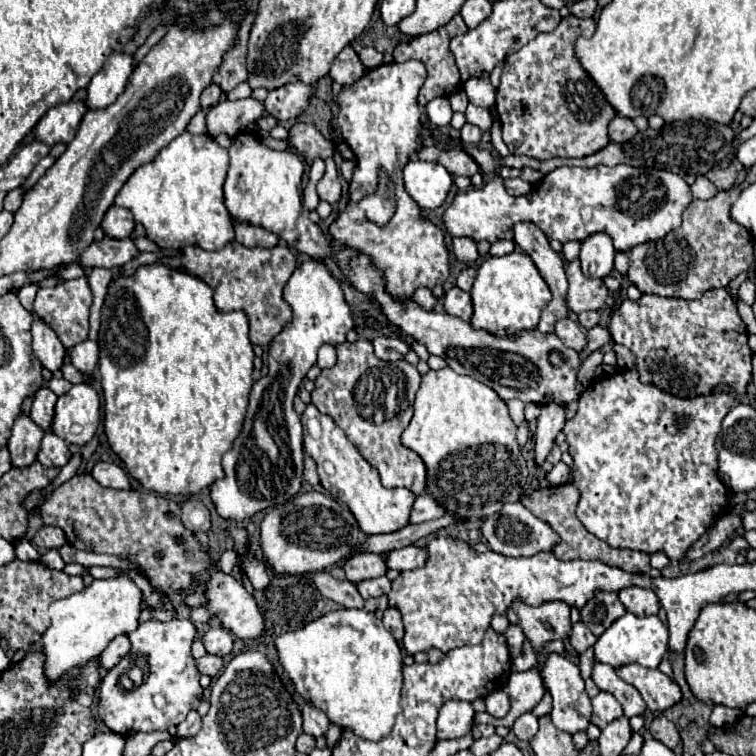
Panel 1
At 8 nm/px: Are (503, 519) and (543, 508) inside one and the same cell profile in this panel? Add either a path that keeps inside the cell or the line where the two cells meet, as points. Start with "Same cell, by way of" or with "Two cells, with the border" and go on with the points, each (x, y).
Two cells, with the border (521, 501), (534, 516), (549, 524), (552, 530), (558, 534), (559, 542), (552, 548), (552, 551)

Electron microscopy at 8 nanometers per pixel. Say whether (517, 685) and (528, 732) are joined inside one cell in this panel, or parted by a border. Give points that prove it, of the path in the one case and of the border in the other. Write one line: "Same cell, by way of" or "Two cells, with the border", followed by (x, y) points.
Two cells, with the border (511, 728), (514, 725), (514, 722), (520, 716), (522, 716), (522, 714), (532, 711)

